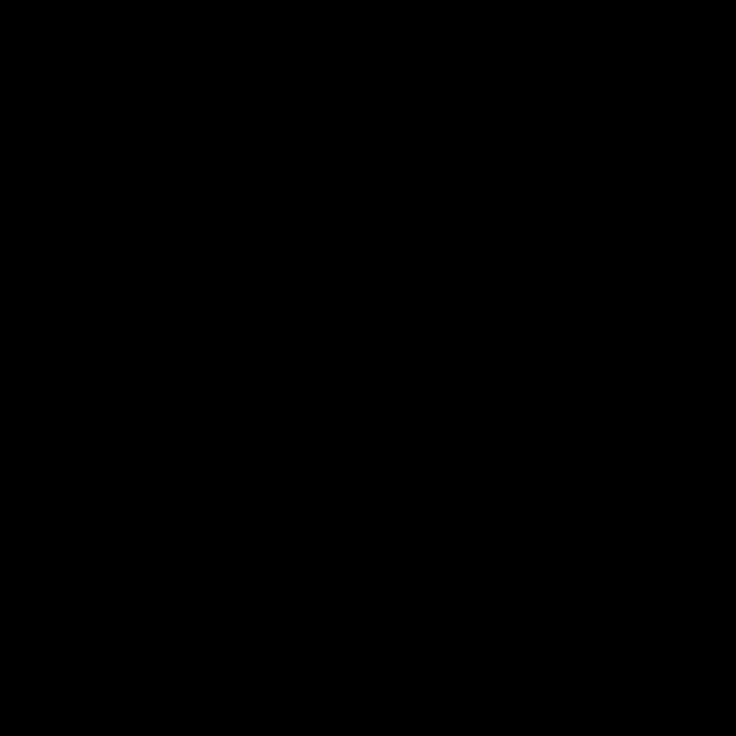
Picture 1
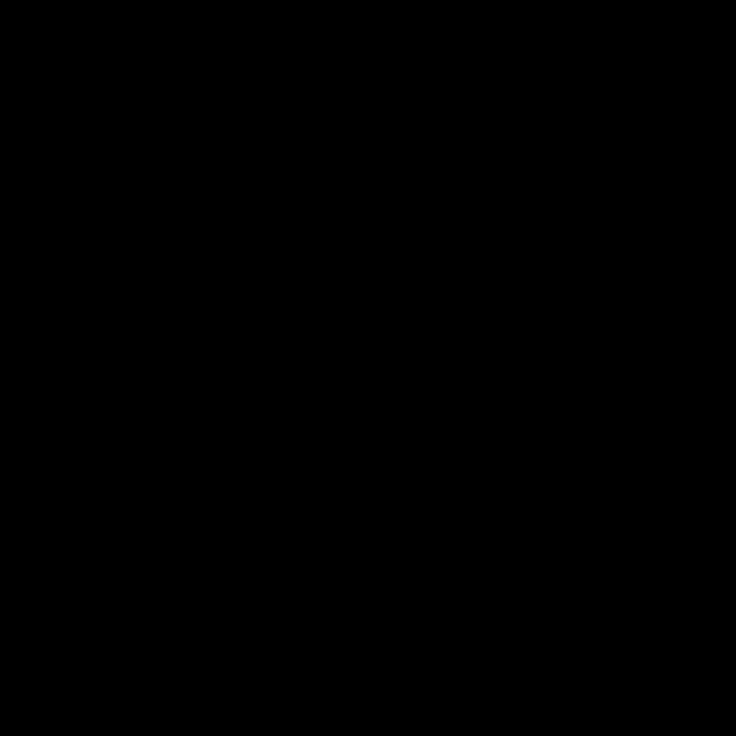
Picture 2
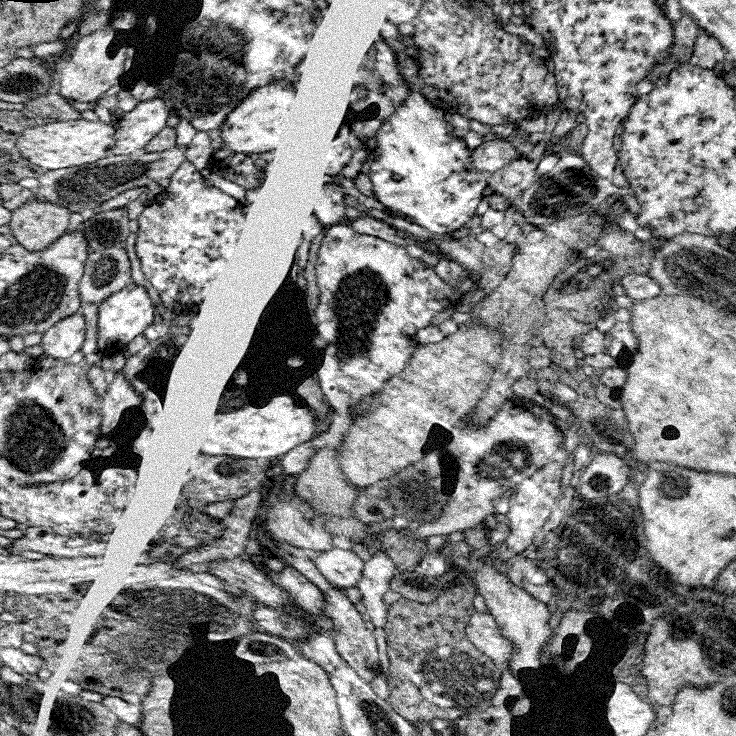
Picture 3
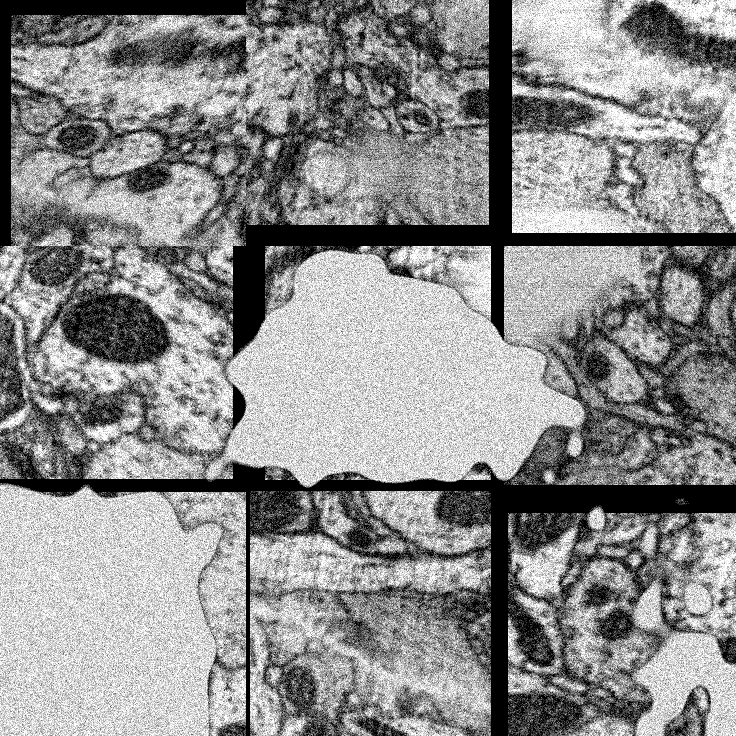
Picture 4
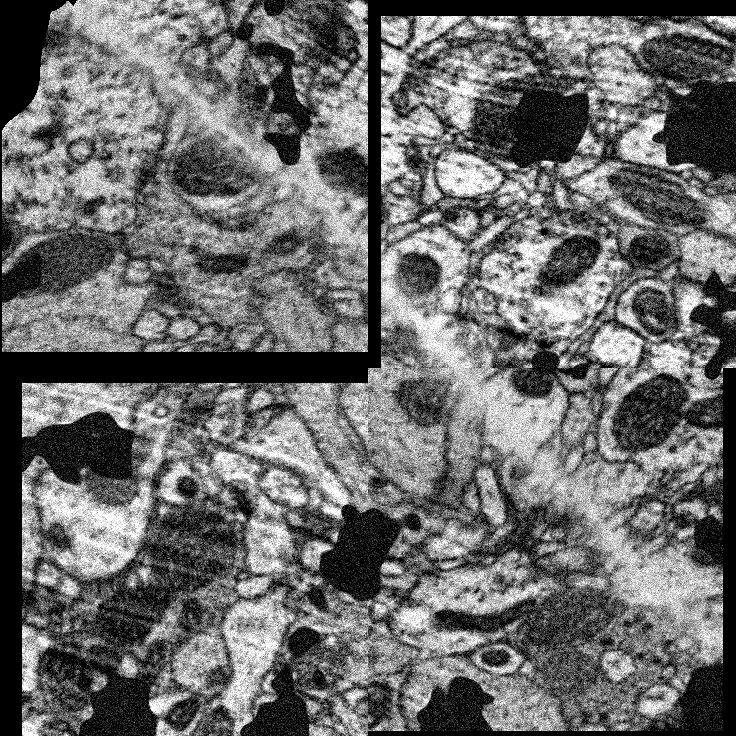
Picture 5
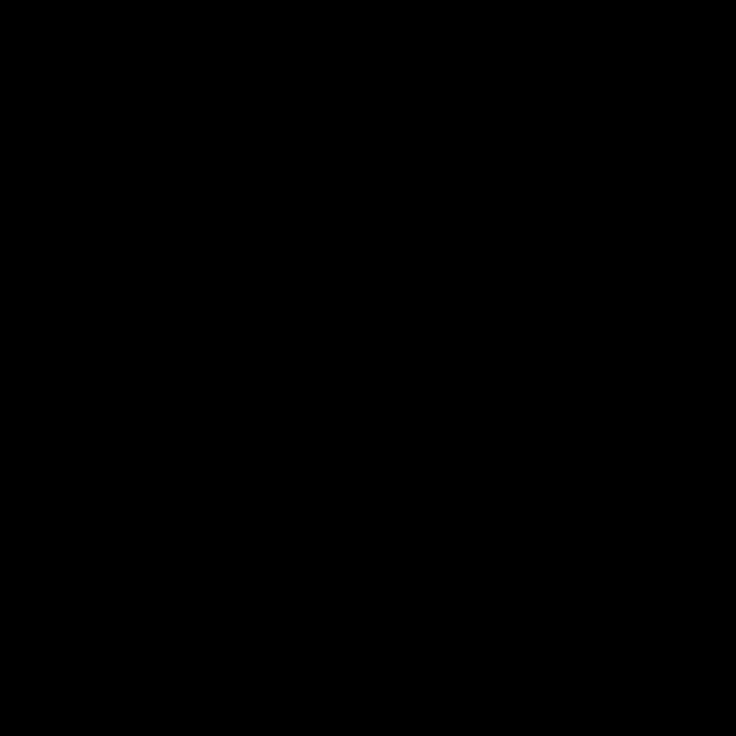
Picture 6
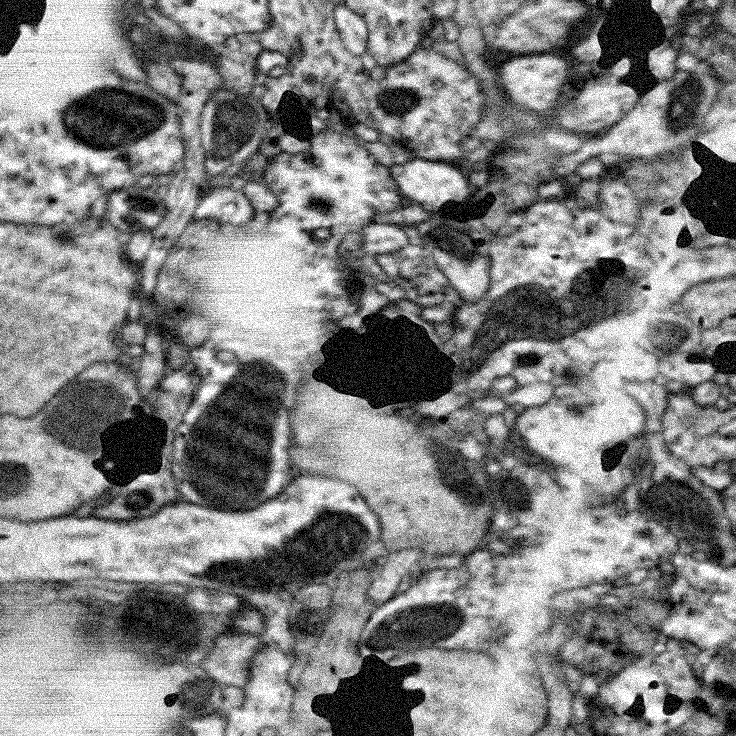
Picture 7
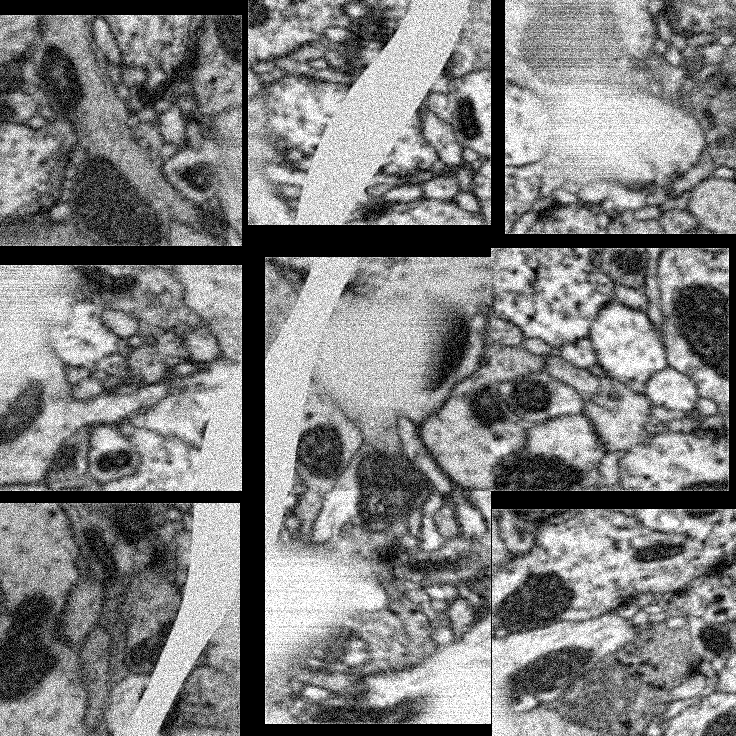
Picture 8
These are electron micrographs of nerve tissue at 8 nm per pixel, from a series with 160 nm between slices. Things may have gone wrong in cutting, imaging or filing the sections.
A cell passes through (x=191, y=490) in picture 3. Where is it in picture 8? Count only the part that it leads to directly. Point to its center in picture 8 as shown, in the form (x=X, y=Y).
(x=561, y=465)

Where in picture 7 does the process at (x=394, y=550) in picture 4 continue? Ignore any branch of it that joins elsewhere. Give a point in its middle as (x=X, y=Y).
(x=151, y=480)

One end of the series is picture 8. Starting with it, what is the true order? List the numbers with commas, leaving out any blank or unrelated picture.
8, 3, 5, 7, 4

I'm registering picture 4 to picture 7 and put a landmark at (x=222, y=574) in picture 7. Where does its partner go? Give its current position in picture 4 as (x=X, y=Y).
(x=280, y=581)

